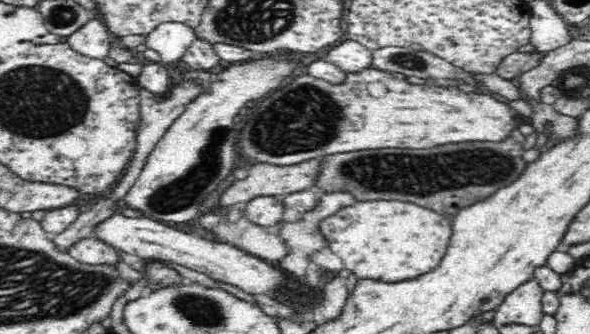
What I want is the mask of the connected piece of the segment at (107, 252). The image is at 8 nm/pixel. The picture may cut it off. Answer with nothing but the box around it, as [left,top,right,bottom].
[69,238,119,265]

